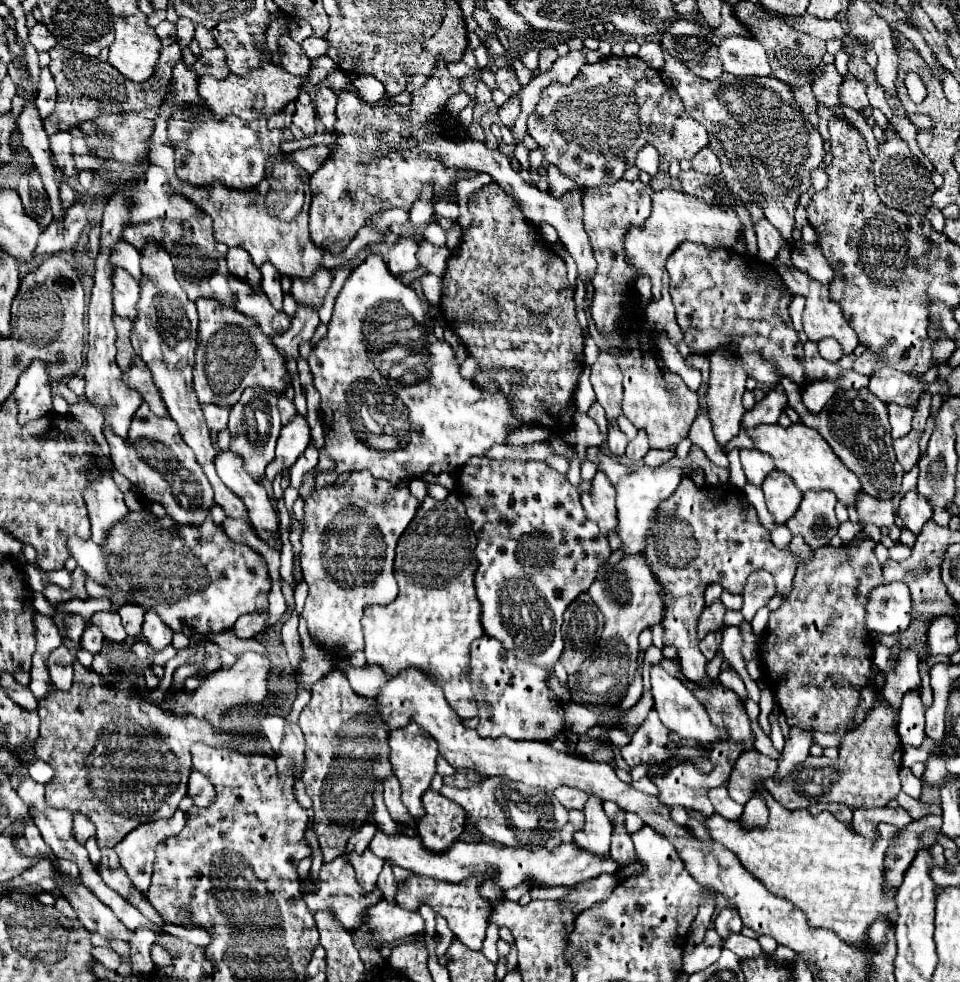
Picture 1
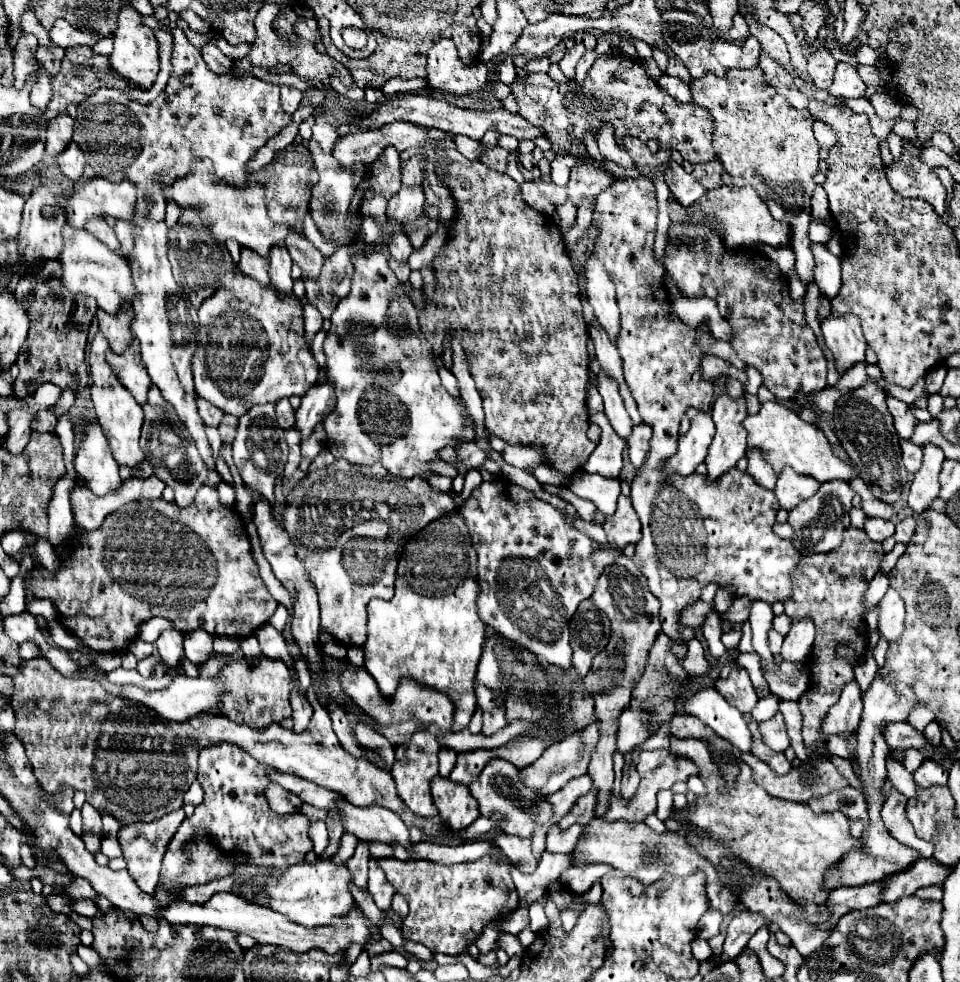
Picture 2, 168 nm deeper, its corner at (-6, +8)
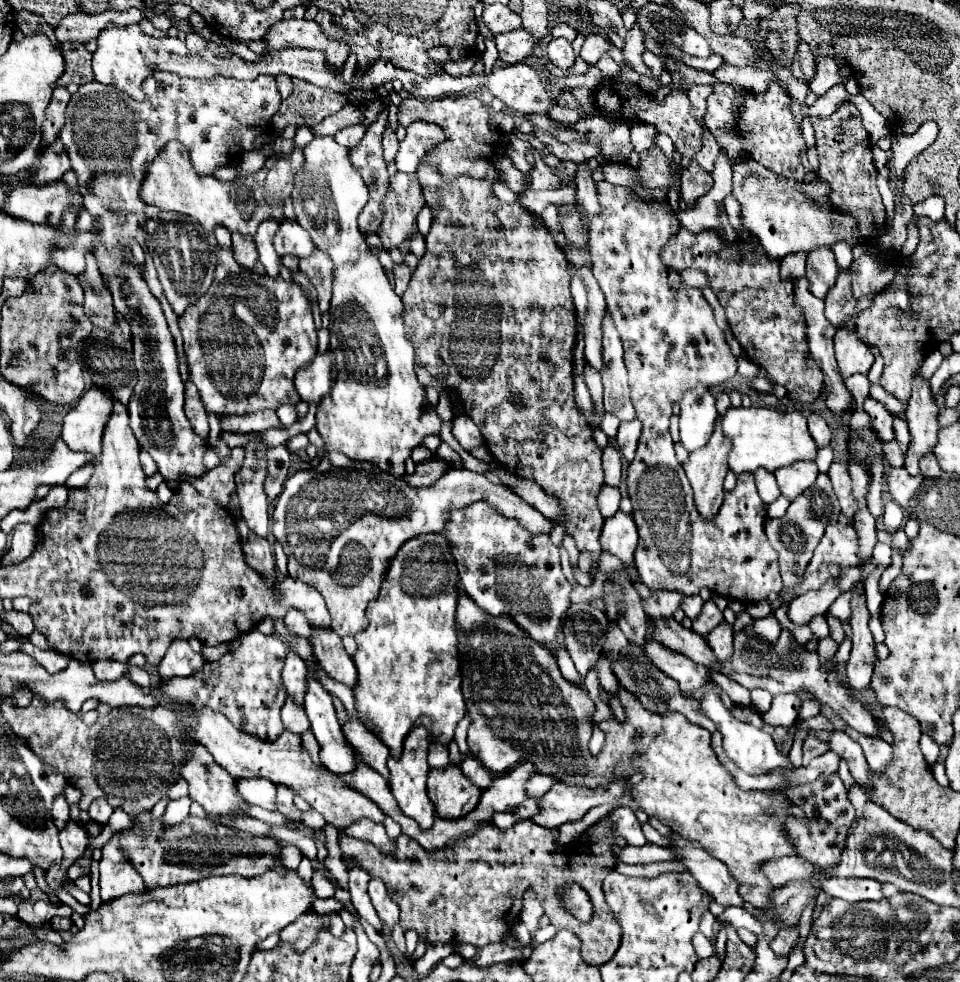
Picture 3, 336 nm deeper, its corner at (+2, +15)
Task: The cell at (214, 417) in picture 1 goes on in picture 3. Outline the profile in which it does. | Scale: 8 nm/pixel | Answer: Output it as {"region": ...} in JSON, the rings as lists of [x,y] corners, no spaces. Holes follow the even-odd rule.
{"region":[[[188,380],[186,382],[186,404],[184,404],[184,414],[192,424],[192,430],[200,436],[200,438],[208,438],[208,416],[204,410],[204,404],[200,400],[200,394],[196,390],[196,386]]]}

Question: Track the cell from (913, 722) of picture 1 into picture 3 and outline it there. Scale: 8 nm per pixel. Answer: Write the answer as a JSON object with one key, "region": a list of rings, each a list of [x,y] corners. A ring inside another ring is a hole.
{"region":[[[922,734],[922,738],[920,738],[920,748],[922,748],[922,754],[924,754],[926,762],[928,762],[930,766],[936,764],[938,754],[940,754],[940,748],[938,748],[938,744],[936,744],[928,734]]]}

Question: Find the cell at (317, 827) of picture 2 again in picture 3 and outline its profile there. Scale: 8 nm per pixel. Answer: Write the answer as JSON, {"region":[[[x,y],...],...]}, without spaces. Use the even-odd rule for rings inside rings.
{"region":[[[276,784],[278,788],[278,794],[276,794],[276,806],[278,806],[278,812],[282,812],[286,818],[290,820],[300,820],[302,812],[294,806],[294,792],[292,788],[284,786],[284,784]]]}

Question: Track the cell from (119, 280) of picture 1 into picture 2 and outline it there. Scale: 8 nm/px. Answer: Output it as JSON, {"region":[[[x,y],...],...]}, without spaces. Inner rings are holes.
{"region":[[[68,221],[62,227],[62,235],[64,235],[64,249],[58,259],[62,261],[64,267],[64,275],[62,275],[64,285],[72,293],[94,297],[98,301],[98,307],[106,313],[118,313],[124,305],[132,305],[136,287],[128,259],[110,251],[102,241],[92,237],[88,231],[74,229]]]}

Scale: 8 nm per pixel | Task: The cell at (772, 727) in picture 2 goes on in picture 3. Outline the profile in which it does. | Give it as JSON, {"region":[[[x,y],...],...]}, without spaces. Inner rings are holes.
{"region":[[[778,694],[772,700],[770,712],[764,714],[764,720],[772,726],[792,726],[798,718],[802,702],[794,694]]]}

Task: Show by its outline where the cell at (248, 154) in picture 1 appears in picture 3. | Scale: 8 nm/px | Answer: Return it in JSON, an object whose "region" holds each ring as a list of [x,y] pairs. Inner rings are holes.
{"region":[[[154,72],[143,82],[145,98],[142,102],[134,102],[130,96],[124,96],[124,92],[116,92],[116,88],[108,88],[100,82],[90,82],[80,86],[66,108],[66,124],[60,130],[58,138],[64,142],[68,156],[72,160],[72,170],[78,176],[78,188],[84,196],[84,208],[92,214],[96,220],[94,230],[98,232],[98,238],[94,242],[94,256],[96,264],[100,268],[100,274],[104,276],[112,296],[114,296],[114,308],[130,320],[130,310],[126,308],[126,298],[122,298],[122,284],[120,278],[114,274],[114,268],[124,260],[122,254],[116,250],[116,244],[130,246],[132,240],[144,246],[146,236],[146,214],[144,214],[144,202],[140,200],[138,192],[146,177],[150,162],[158,156],[160,148],[170,142],[178,140],[188,152],[192,166],[200,174],[212,174],[216,168],[228,164],[234,158],[234,152],[240,150],[252,150],[254,138],[262,132],[266,132],[272,116],[278,112],[278,106],[282,98],[278,98],[276,80],[272,76],[258,76],[252,82],[232,80],[232,78],[212,78],[212,80],[194,80],[194,78],[182,78],[172,72]]]}

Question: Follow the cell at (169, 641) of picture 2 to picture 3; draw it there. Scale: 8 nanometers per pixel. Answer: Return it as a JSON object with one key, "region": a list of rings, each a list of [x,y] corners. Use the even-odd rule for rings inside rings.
{"region":[[[174,640],[158,666],[158,674],[162,676],[162,680],[170,680],[176,676],[194,676],[202,672],[202,666],[202,656],[192,652],[186,640]]]}

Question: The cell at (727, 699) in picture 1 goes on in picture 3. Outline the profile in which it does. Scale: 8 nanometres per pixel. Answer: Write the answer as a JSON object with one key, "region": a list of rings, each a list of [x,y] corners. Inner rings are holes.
{"region":[[[728,622],[718,624],[706,638],[720,660],[728,660],[732,656],[732,626]]]}

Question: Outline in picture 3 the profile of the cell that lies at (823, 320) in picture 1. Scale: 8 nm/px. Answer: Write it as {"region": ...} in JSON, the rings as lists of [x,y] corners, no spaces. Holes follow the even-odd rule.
{"region":[[[838,328],[834,344],[836,344],[836,360],[840,366],[842,378],[870,372],[874,364],[874,356],[866,346],[866,342],[862,342],[856,334],[848,334],[846,330]]]}

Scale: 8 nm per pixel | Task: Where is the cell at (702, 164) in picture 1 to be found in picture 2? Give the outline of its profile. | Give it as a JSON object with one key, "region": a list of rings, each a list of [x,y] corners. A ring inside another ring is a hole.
{"region":[[[718,159],[708,161],[708,163],[696,163],[694,171],[692,171],[692,175],[696,179],[700,179],[700,183],[704,183],[706,189],[720,187],[722,185],[722,173],[724,173],[724,165]]]}

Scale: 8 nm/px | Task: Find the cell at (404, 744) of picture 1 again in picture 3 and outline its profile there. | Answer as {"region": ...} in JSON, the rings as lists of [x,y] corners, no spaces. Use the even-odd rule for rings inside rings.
{"region":[[[424,726],[414,727],[414,730],[408,734],[408,740],[404,742],[404,752],[400,756],[400,760],[388,760],[388,768],[390,768],[390,788],[392,794],[398,800],[400,810],[414,818],[422,830],[428,830],[434,824],[434,804],[430,802],[428,794],[426,794],[426,778],[428,778],[428,762],[426,762],[426,754],[429,750],[429,732]]]}

